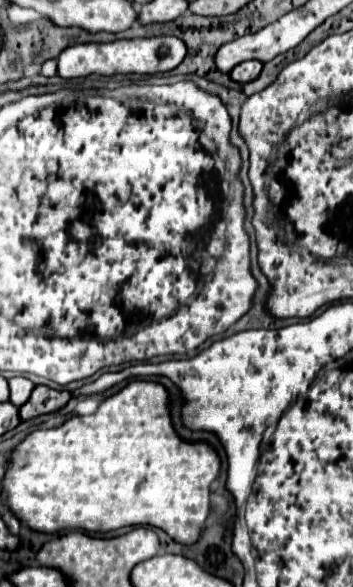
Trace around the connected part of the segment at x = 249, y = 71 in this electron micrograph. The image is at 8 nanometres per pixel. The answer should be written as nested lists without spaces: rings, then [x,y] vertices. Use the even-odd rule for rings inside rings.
[[[256,60],[242,62],[242,64],[238,64],[238,66],[236,66],[236,68],[230,72],[230,78],[232,78],[232,80],[236,80],[236,82],[242,82],[242,84],[246,84],[246,82],[254,80],[254,78],[260,74],[262,66],[264,66],[264,64],[256,62]]]

